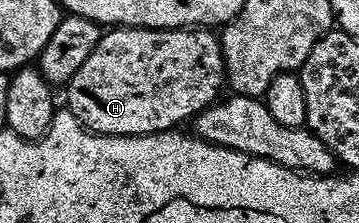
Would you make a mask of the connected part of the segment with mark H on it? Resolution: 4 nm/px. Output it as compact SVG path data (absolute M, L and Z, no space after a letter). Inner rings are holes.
M114 27L103 36L102 41L96 47L96 57L90 57L77 75L75 75L76 85L68 85L68 95L70 102L68 108L76 115L76 119L85 129L104 137L151 137L154 133L168 133L182 127L182 124L209 109L223 96L222 85L227 84L226 57L222 53L222 43L217 32L206 27L194 27L191 29L176 29L173 31L159 31L157 29L140 29L137 27Z

